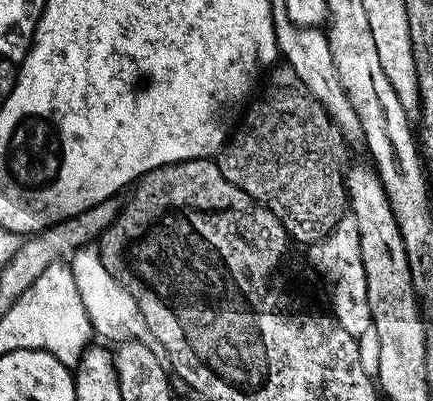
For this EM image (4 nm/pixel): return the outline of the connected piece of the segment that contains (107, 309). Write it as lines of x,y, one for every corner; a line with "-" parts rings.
90,245
73,252
71,266
75,286
79,288
79,297
83,300
83,309
87,309
87,317
98,336
102,335
105,339
114,338
113,340
116,340
118,331
121,337
128,337
133,341
147,344
154,342
153,334
147,329
147,321
143,321
143,313
139,313
139,305
135,301
135,297
107,271
100,246

